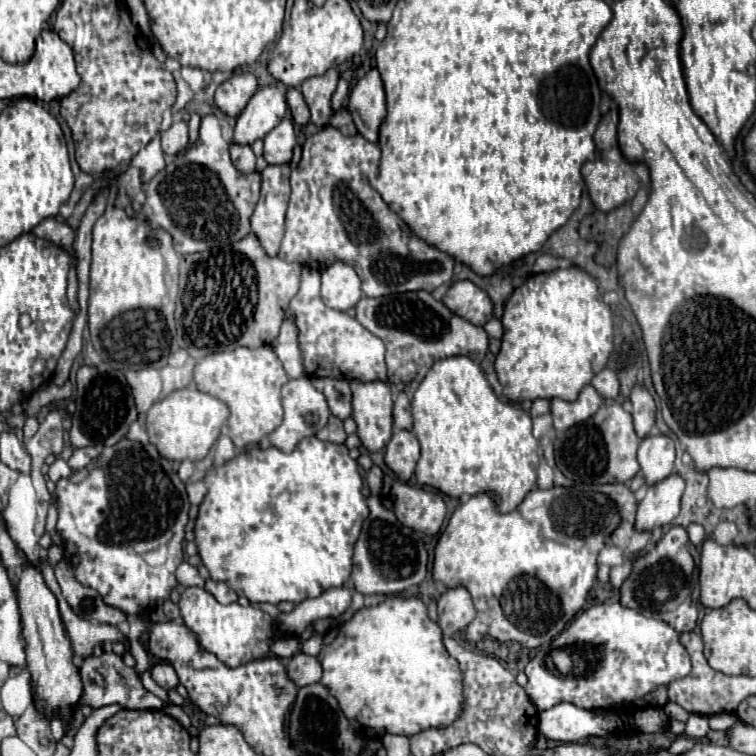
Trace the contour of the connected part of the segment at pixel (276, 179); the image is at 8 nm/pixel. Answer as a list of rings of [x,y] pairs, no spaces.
[[[268,164],[262,170],[262,192],[250,218],[252,232],[258,236],[268,256],[276,256],[284,236],[284,214],[290,196],[290,166]]]

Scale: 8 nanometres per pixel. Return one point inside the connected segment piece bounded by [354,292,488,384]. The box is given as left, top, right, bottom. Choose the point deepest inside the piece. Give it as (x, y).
(417, 330)

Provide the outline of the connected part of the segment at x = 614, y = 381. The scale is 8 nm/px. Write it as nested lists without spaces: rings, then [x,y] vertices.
[[[604,368],[602,372],[598,372],[592,382],[594,390],[602,396],[602,398],[618,398],[618,392],[620,392],[620,384],[618,384],[618,378],[616,378],[616,372],[610,370],[610,368]]]

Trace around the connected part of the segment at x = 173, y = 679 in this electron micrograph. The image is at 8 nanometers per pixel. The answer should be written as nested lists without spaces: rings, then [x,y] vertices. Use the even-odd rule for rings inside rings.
[[[158,662],[158,664],[154,664],[152,670],[150,670],[150,674],[152,674],[152,680],[154,680],[158,686],[162,686],[164,690],[172,690],[172,688],[178,686],[178,676],[176,676],[172,664],[168,664],[168,662]]]

